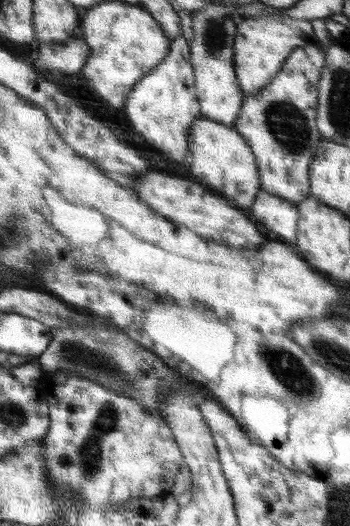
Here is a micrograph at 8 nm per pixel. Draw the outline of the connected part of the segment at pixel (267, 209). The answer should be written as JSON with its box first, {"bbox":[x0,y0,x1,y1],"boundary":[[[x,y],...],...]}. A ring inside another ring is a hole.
{"bbox":[251,188,300,245],"boundary":[[[262,188],[251,206],[251,215],[253,222],[261,224],[270,233],[275,233],[279,239],[291,241],[295,245],[300,221],[299,205]]]}

